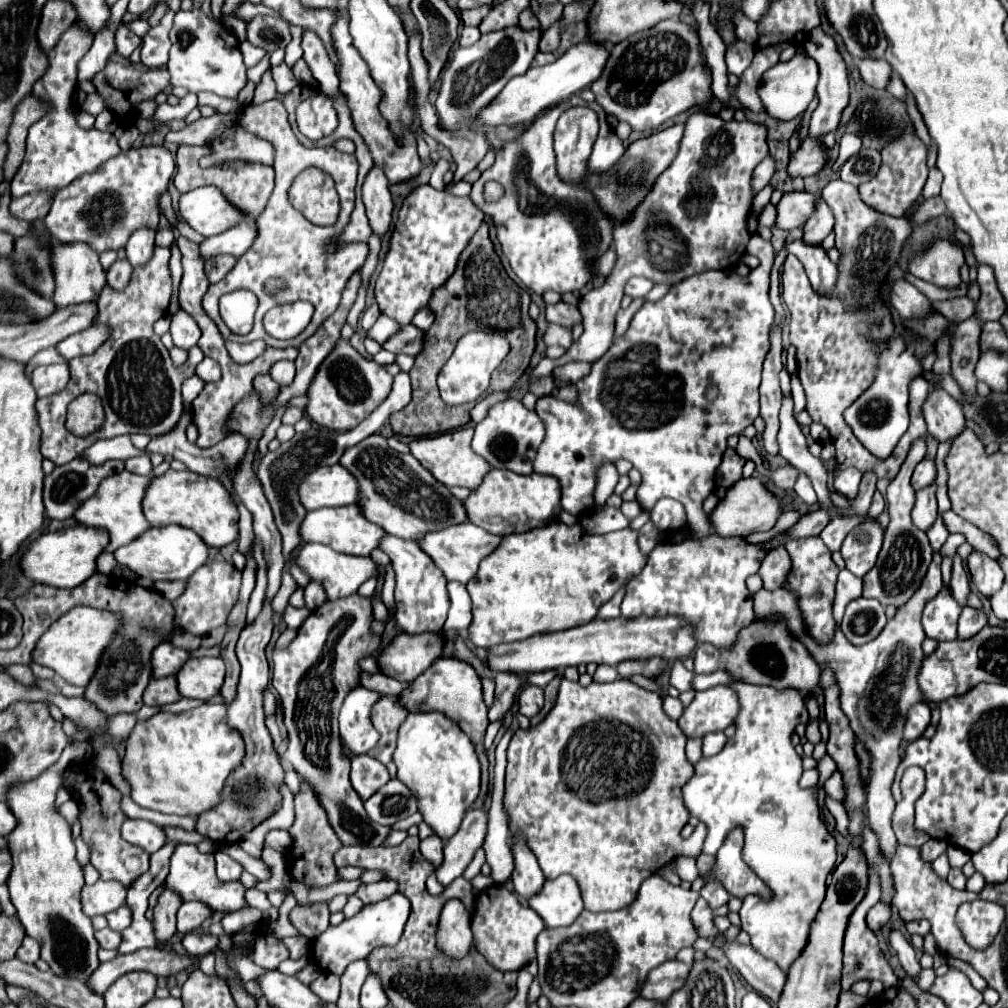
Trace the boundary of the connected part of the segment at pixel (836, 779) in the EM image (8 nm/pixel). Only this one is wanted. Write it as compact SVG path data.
M834 771L834 773L824 781L822 789L824 789L830 797L842 801L842 799L844 799L844 785L842 785L842 775L840 775L840 771Z

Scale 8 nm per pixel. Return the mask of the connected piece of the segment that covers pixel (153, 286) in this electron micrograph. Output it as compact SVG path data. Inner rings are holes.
M156 247L152 261L144 269L134 269L132 281L124 291L114 291L106 285L98 301L98 315L94 319L94 325L108 325L110 337L92 355L76 357L68 363L70 381L60 393L36 401L38 425L42 429L40 451L54 465L64 465L76 459L98 439L112 439L132 433L148 433L150 437L156 437L170 433L180 423L180 385L186 375L194 375L194 369L204 359L204 353L200 353L198 347L192 347L186 363L176 367L170 359L168 349L154 333L152 325L168 313L170 293L172 277L168 247ZM80 393L98 395L106 411L104 425L86 437L78 437L66 429L66 407Z

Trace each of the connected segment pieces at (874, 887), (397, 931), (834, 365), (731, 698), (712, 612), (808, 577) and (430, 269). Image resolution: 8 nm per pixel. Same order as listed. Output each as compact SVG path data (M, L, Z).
M874 867L868 869L868 891L864 895L864 899L860 901L860 905L854 909L854 913L850 915L848 919L848 927L846 927L846 937L844 937L844 969L842 969L842 991L850 991L852 985L856 981L862 981L862 979L880 979L882 983L886 985L900 985L898 977L894 975L894 971L890 969L888 961L884 959L884 953L880 951L880 945L878 945L878 939L874 935L872 929L868 929L868 923L866 923L866 913L868 909L878 903L880 899L880 877L876 873Z
M400 893L390 895L388 899L364 905L360 913L356 913L350 919L344 919L340 925L330 925L320 937L312 941L312 961L324 971L324 973L334 973L342 975L344 969L352 961L366 959L376 947L386 947L386 945L396 945L402 937L404 925L410 915L410 901L404 899Z
M840 179L831 181L822 189L822 199L834 213L836 247L842 253L842 261L838 265L840 281L836 287L836 297L820 297L816 291L812 291L805 269L795 255L786 257L782 271L782 297L790 311L790 341L796 347L798 377L808 401L806 411L814 423L820 423L830 431L840 469L856 467L862 473L874 471L878 477L894 479L912 443L920 437L926 437L928 433L922 405L928 397L930 383L924 377L916 377L910 383L910 427L896 445L892 457L882 463L878 463L854 437L850 425L844 421L844 411L872 385L876 355L884 343L894 337L890 307L882 301L880 289L884 287L890 267L896 265L900 249L912 229L908 229L908 221L904 221L904 217L888 217L864 205L856 193L856 187Z
M712 687L708 691L696 691L694 701L684 709L678 725L688 737L704 737L708 733L724 731L734 723L738 713L736 693L728 687Z
M710 533L702 539L682 543L660 543L650 553L648 565L640 577L626 587L622 617L638 615L682 615L696 625L696 639L712 645L732 645L736 629L754 619L754 599L746 589L746 579L758 573L768 549L760 543L748 543L744 537L722 537Z
M808 537L804 541L788 541L784 547L788 549L790 559L792 559L792 573L784 587L796 591L798 603L802 609L802 617L804 617L804 623L806 623L810 635L814 639L818 639L820 643L830 641L830 637L834 633L834 625L836 625L836 621L832 617L832 597L834 597L838 567L832 561L830 551L820 537Z
M430 185L416 187L402 203L390 237L390 249L376 279L376 303L380 311L400 325L408 325L424 309L432 293L452 277L462 251L482 221L484 213L480 213L470 197L448 195Z

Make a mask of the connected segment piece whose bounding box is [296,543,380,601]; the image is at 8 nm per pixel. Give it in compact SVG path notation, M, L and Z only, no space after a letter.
M308 543L302 545L296 551L296 563L310 575L310 579L316 579L324 585L328 599L336 601L342 597L348 597L352 593L358 591L358 587L368 581L370 577L378 579L380 571L378 571L378 563L372 557L356 557L356 555L344 555L338 553L334 549L328 549L328 545L320 545L320 543Z

